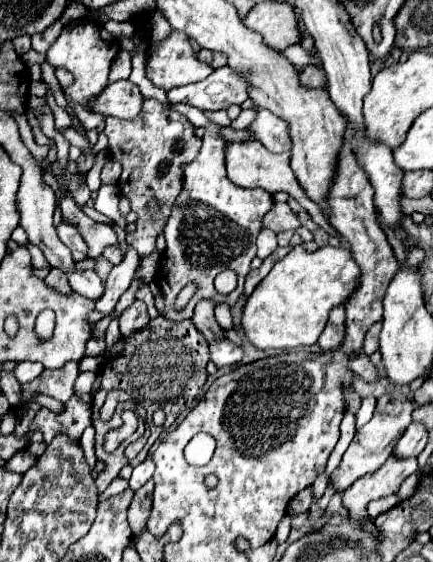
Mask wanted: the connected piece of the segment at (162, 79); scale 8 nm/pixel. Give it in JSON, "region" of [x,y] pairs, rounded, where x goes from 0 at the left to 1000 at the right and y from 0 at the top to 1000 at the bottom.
{"region":[[[395,55],[339,105],[339,137],[381,162],[464,144],[487,123],[483,112],[455,105],[436,66],[411,55]]]}

